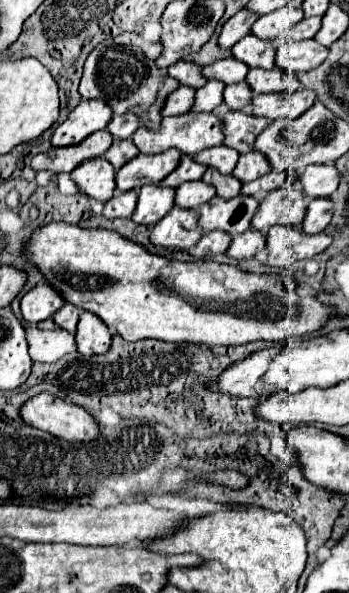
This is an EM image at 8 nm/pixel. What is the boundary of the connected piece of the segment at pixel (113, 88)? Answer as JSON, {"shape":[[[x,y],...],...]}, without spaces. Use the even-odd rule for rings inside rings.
{"shape":[[[121,33],[113,39],[105,39],[99,43],[87,57],[83,67],[83,77],[79,85],[79,93],[83,99],[103,99],[117,115],[133,111],[141,117],[143,127],[159,129],[163,119],[163,103],[167,95],[175,91],[181,83],[163,75],[163,71],[155,65],[155,59],[163,53],[163,43],[145,41],[139,33]]]}

